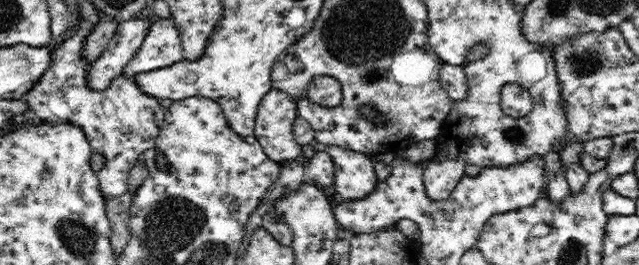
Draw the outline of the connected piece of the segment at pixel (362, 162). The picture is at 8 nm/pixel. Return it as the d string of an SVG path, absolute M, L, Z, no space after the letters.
M326 145L326 151L335 162L334 185L343 202L362 201L377 188L380 180L370 155L335 145Z

